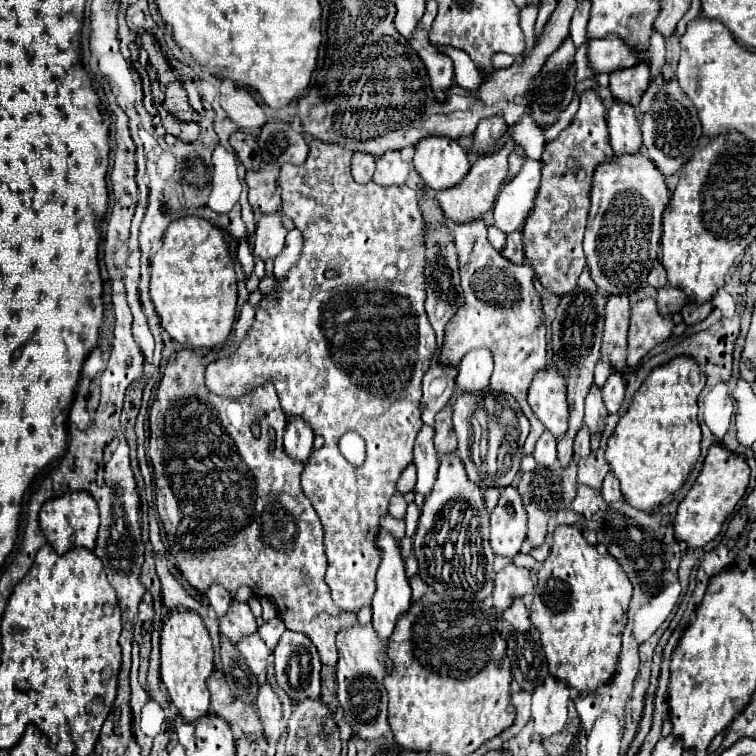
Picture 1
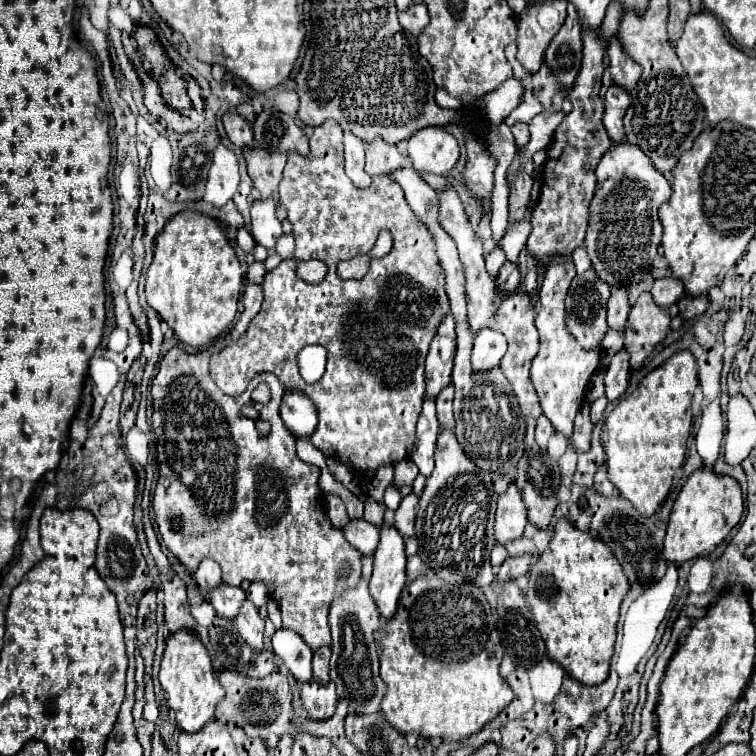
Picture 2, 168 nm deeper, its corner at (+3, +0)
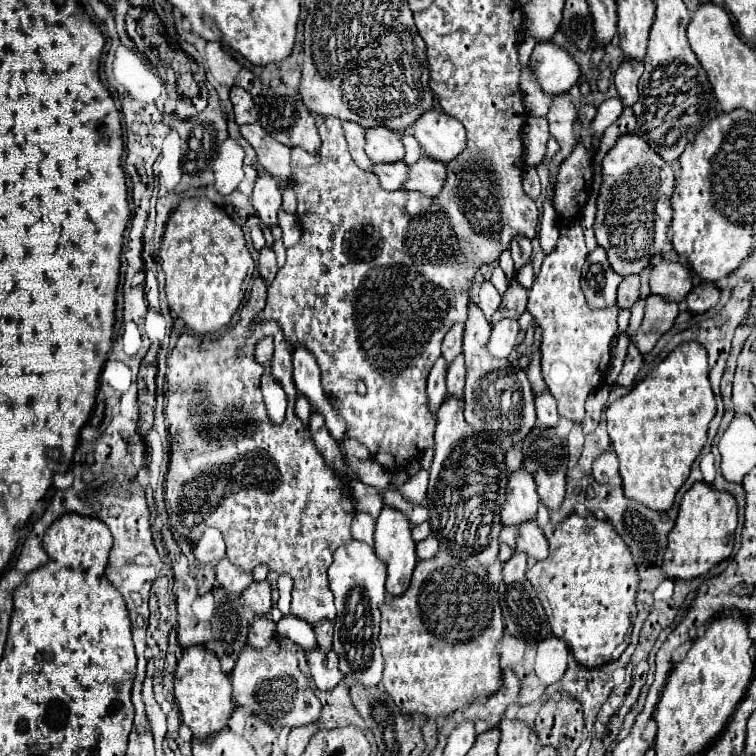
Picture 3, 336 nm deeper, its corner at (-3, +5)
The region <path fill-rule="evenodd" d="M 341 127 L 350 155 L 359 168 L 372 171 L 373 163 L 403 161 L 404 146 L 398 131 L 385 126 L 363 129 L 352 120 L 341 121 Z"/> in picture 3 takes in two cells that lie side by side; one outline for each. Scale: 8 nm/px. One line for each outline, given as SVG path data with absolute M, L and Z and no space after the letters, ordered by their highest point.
M352 120L341 121L341 127L348 144L348 149L353 161L357 163L359 168L363 170L372 171L373 161L367 156L365 152L365 132L366 129Z
M389 127L366 129L365 143L365 152L374 164L400 162L405 156L401 134Z

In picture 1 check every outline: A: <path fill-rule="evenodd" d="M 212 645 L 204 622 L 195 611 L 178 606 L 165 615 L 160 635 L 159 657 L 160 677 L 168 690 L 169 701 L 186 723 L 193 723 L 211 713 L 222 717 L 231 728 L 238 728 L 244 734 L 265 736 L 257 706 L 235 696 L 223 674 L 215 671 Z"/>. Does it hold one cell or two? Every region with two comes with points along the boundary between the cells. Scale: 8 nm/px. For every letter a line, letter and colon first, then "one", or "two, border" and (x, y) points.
A: two, border (216, 672), (206, 680), (210, 695), (210, 712)

